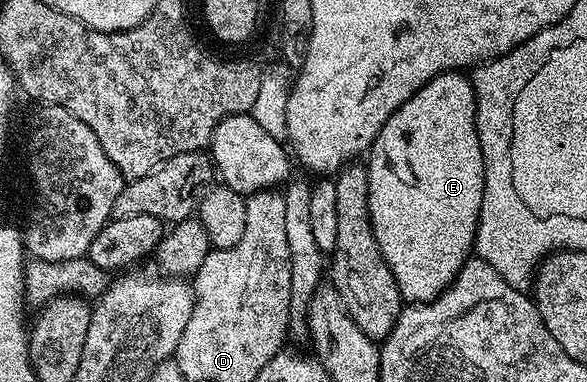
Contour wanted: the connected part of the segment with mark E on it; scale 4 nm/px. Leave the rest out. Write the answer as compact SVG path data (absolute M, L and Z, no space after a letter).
M462 72L438 74L432 80L428 80L428 84L424 84L424 88L420 88L420 92L416 92L410 97L399 110L392 112L392 116L388 116L388 120L380 128L373 146L368 151L369 158L370 162L368 161L366 166L368 172L368 208L376 236L376 244L380 248L388 268L392 268L392 276L396 280L398 291L402 293L403 299L410 304L431 302L434 298L439 298L454 283L460 268L472 256L474 237L478 231L478 217L484 196L484 156L480 148L480 136L476 124L476 96L474 95L473 81Z

